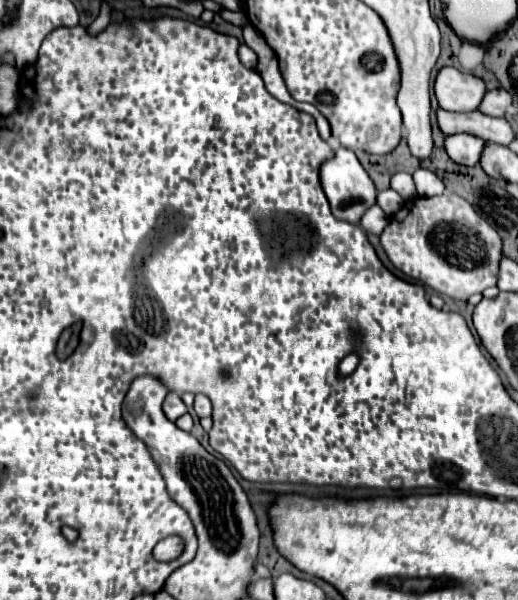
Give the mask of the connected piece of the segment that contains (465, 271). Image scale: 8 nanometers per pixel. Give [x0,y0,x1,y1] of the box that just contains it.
[381,192,501,300]

